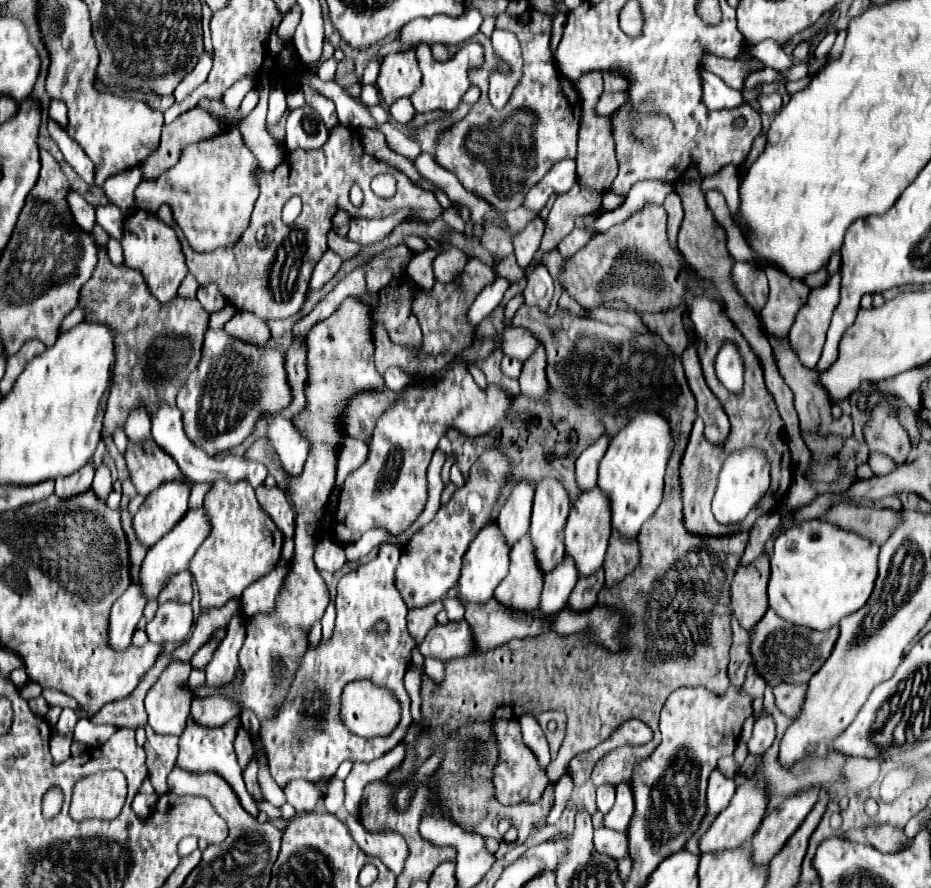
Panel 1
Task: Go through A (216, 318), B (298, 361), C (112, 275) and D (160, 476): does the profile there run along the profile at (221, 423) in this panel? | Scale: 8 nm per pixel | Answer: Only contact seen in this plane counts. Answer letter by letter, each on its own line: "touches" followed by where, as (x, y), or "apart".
A: touches (216, 329)
B: touches (287, 384)
C: touches (194, 369)
D: apart

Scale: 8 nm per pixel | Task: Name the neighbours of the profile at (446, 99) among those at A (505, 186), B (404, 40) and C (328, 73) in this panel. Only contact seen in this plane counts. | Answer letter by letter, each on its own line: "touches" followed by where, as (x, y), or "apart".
A: touches (469, 76)
B: touches (423, 45)
C: apart

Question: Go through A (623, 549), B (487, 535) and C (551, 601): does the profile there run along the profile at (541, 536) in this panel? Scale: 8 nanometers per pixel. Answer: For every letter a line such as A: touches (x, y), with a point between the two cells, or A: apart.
A: apart
B: apart
C: touches (555, 566)

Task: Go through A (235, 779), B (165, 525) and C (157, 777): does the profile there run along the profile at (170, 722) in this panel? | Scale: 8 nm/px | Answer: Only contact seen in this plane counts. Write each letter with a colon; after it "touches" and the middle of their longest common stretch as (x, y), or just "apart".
A: touches (185, 725)
B: apart
C: touches (159, 733)

